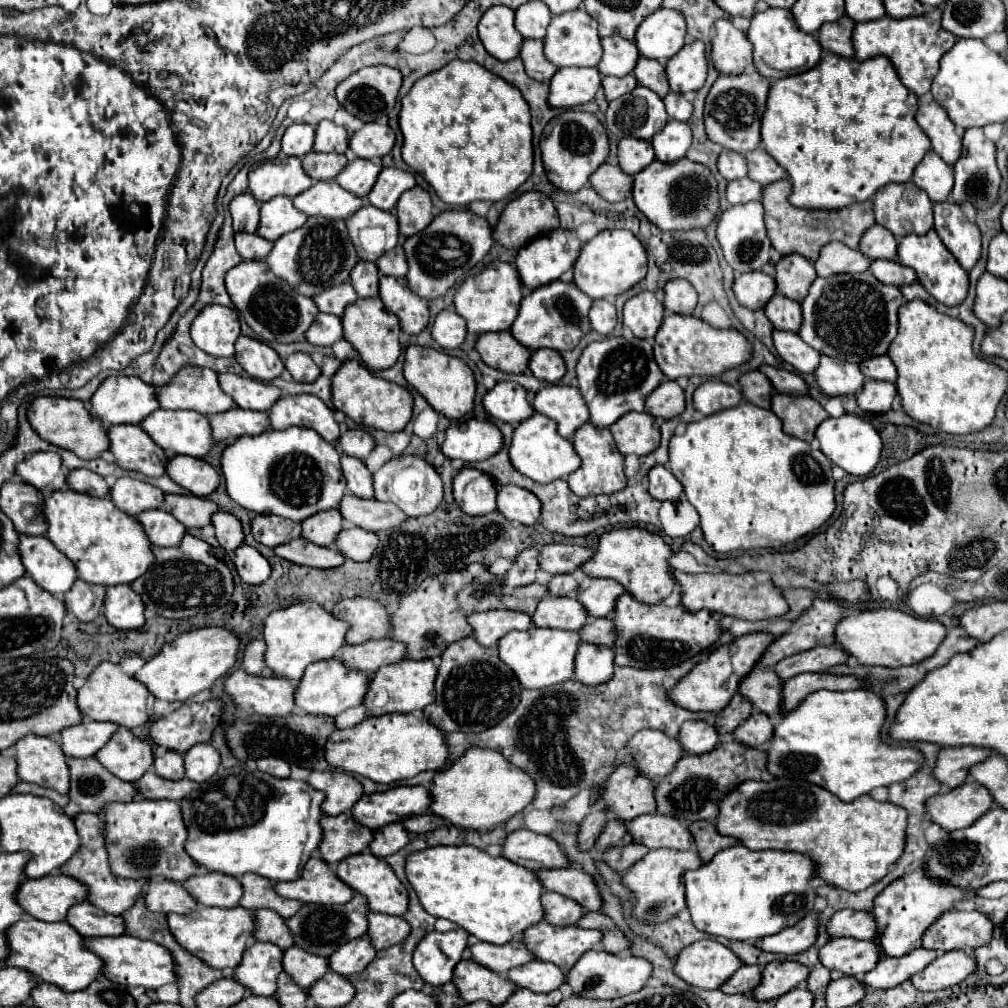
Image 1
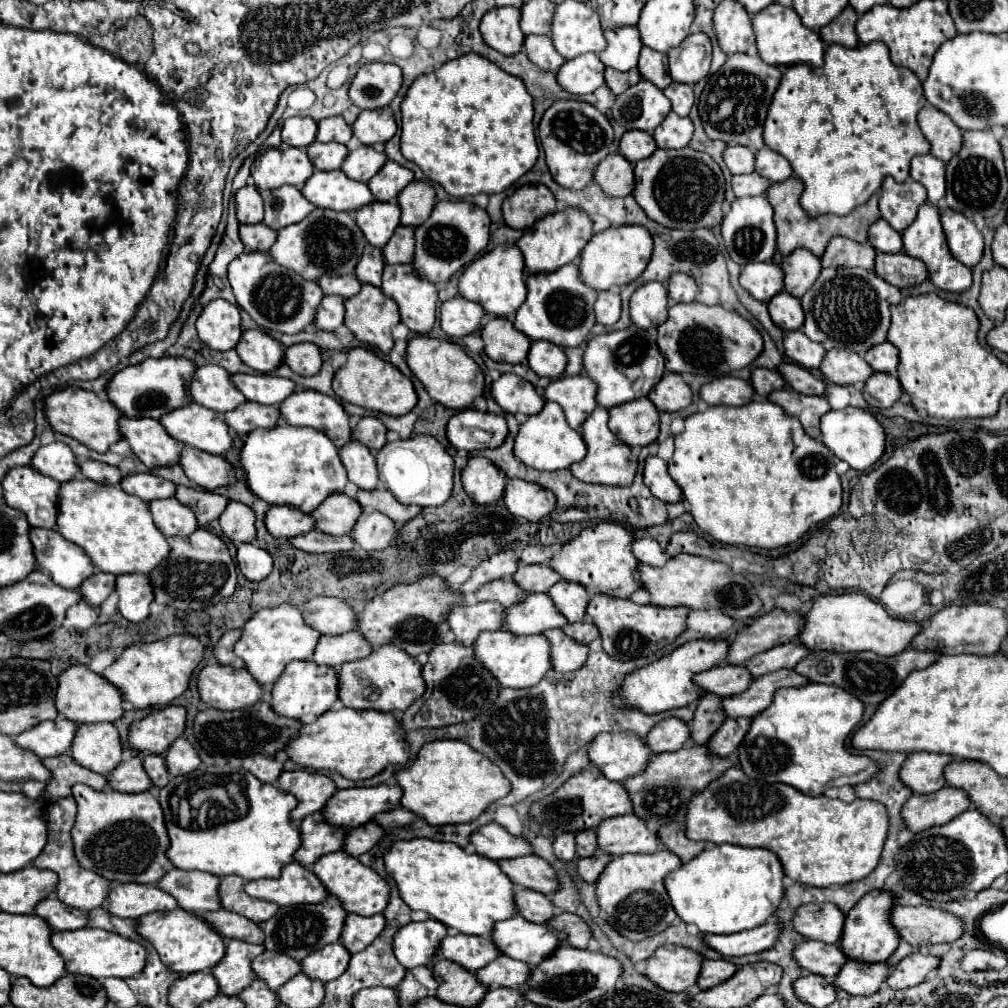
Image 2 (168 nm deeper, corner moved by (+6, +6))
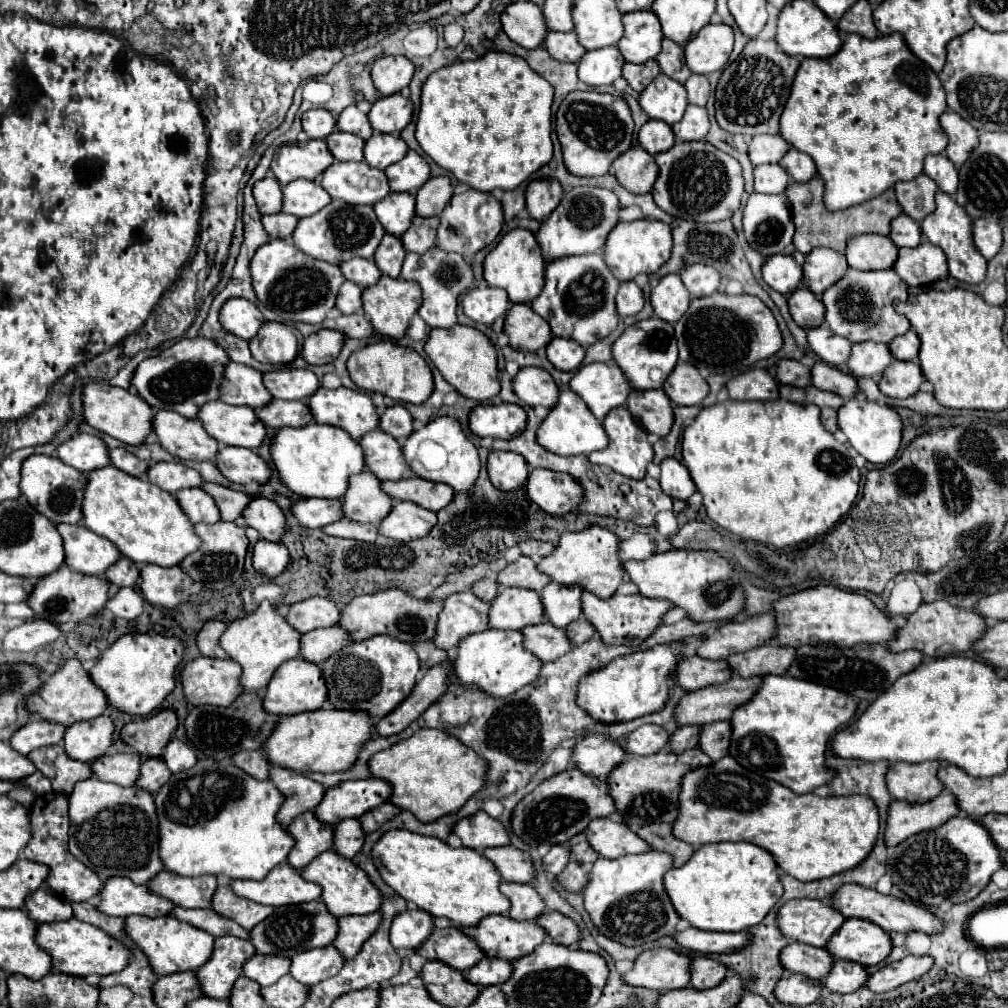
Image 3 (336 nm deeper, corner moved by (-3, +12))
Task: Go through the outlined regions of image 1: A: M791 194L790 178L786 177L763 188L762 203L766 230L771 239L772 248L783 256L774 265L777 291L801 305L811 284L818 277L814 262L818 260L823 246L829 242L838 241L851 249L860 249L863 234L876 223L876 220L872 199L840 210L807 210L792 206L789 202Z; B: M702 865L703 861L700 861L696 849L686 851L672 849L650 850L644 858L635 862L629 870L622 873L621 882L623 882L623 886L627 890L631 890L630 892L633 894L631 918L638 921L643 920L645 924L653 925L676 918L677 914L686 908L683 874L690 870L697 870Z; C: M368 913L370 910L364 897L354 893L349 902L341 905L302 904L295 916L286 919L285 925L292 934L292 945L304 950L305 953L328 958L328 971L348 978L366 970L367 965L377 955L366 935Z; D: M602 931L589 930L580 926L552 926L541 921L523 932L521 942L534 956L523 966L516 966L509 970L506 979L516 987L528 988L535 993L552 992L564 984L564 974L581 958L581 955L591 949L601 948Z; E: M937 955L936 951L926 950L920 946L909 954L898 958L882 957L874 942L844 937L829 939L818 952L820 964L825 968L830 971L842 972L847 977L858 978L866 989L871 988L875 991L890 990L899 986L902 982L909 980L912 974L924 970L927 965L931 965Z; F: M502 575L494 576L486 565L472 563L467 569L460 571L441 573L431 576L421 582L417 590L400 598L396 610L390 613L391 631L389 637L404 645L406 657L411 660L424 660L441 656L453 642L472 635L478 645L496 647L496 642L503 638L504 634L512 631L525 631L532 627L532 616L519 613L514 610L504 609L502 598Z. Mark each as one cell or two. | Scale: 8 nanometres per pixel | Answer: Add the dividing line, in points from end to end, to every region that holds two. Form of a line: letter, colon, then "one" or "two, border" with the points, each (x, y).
A: two, border (783, 256), (796, 252), (813, 262)
B: one
C: two, border (365, 935), (344, 942), (328, 958)
D: two, border (534, 959), (554, 963), (565, 971)
E: two, border (881, 956), (875, 965), (870, 970), (867, 970), (860, 979)
F: two, border (503, 609), (495, 608), (472, 613), (466, 619), (472, 634)

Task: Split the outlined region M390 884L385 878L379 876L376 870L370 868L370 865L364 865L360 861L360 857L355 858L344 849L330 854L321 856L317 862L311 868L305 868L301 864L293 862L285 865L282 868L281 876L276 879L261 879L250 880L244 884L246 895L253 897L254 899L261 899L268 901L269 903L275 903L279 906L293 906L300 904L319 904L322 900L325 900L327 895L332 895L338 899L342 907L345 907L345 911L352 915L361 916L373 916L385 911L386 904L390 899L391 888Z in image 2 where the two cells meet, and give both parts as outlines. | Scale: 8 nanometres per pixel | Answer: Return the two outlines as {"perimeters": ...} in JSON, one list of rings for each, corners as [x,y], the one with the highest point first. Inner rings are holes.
{"perimeters":[[[[342,849],[321,856],[310,870],[317,876],[318,881],[324,884],[329,895],[334,896],[342,907],[345,907],[348,914],[373,916],[385,911],[390,899],[390,884],[379,876],[376,870],[370,868],[370,865],[364,865],[360,857],[355,858]]],[[[293,862],[282,868],[281,876],[276,879],[250,880],[244,884],[246,895],[254,899],[261,899],[269,903],[275,903],[279,906],[293,906],[300,904],[319,904],[329,895],[324,884],[318,881],[318,878],[310,868],[305,868],[301,864]]]]}

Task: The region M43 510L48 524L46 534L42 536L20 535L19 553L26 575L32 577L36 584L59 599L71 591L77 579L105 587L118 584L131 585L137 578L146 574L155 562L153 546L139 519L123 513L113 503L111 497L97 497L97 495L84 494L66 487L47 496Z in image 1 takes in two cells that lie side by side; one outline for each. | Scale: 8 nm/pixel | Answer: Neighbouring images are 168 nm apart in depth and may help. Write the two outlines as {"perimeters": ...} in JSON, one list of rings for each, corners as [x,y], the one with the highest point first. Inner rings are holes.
{"perimeters":[[[[66,487],[47,496],[43,510],[48,524],[44,535],[73,562],[78,579],[84,582],[105,587],[131,585],[155,562],[153,546],[139,519],[123,513],[111,497],[97,497]]],[[[20,535],[19,553],[26,575],[59,599],[78,579],[77,567],[45,535]]]]}

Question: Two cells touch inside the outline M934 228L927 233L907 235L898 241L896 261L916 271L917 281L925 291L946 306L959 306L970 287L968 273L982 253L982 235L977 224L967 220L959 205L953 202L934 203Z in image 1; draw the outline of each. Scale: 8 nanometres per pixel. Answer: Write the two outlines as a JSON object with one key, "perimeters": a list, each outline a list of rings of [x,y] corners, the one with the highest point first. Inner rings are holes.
{"perimeters":[[[[953,202],[934,203],[934,230],[959,265],[968,273],[982,253],[982,235],[977,224],[967,220],[959,205]]],[[[934,228],[921,236],[907,235],[900,239],[896,261],[913,268],[917,274],[917,281],[925,287],[925,291],[944,305],[959,306],[965,301],[970,287],[968,272],[959,265],[957,259],[945,247]]]]}

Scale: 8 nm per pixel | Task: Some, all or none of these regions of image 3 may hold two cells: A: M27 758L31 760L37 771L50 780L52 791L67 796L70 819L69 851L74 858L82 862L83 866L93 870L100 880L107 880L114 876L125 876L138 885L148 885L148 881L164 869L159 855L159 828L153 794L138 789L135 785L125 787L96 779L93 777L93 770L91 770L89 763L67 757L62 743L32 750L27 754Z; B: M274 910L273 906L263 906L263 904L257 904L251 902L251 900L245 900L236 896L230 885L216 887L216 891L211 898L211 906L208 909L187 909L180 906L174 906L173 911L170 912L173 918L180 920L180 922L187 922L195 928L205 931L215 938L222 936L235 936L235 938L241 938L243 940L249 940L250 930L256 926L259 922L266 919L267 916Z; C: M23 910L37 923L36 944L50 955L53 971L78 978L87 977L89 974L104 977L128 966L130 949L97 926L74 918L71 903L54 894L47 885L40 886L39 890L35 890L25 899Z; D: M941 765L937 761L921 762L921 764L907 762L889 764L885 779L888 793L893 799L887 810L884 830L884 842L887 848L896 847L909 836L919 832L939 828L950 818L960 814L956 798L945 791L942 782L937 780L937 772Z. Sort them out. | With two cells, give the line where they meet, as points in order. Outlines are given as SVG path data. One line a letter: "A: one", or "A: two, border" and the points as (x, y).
A: two, border (93, 777), (79, 780), (67, 796)
B: two, border (210, 908), (235, 921), (248, 931)
C: two, border (72, 917), (58, 921), (37, 923)
D: two, border (944, 791), (921, 803), (893, 799)

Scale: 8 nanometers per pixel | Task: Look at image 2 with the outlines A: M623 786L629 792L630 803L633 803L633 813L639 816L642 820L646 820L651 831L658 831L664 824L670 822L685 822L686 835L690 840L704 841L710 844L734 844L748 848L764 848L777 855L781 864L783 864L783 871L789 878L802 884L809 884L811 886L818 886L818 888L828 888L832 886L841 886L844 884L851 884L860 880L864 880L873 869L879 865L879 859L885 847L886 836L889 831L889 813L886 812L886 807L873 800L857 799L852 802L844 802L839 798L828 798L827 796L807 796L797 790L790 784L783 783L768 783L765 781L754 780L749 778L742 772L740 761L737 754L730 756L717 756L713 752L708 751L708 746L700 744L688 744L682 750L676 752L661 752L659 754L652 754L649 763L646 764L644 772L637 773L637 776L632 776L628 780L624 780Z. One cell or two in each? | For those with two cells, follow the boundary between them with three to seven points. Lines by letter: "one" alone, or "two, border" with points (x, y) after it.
A: two, border (739, 767), (729, 767), (696, 792), (684, 810), (684, 820)

